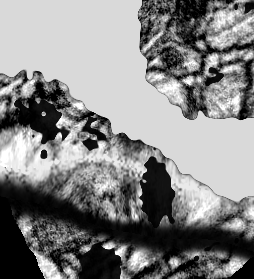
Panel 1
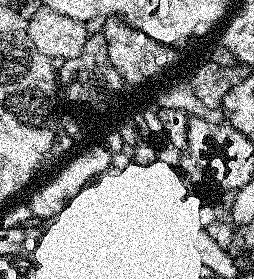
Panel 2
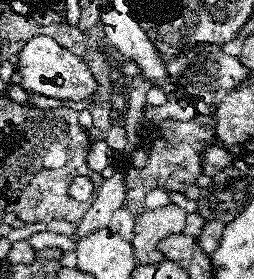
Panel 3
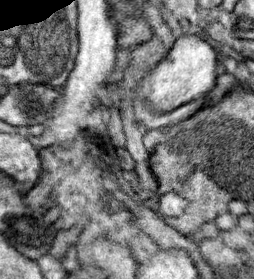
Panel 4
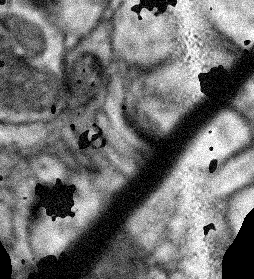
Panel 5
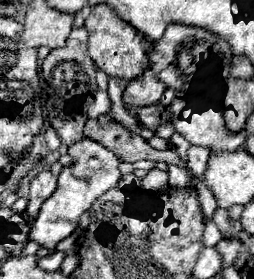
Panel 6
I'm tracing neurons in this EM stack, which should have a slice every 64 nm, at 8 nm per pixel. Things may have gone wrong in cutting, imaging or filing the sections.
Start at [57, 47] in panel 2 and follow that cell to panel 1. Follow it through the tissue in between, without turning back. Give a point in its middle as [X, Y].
[244, 26]

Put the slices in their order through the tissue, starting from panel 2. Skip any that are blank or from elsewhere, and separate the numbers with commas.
2, 6, 5, 3, 4, 1

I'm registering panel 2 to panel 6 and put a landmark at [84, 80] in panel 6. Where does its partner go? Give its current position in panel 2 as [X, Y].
[105, 91]

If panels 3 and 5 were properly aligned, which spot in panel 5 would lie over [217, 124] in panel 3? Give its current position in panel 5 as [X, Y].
[137, 61]

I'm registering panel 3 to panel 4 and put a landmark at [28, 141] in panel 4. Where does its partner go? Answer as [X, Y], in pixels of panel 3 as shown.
[221, 106]

